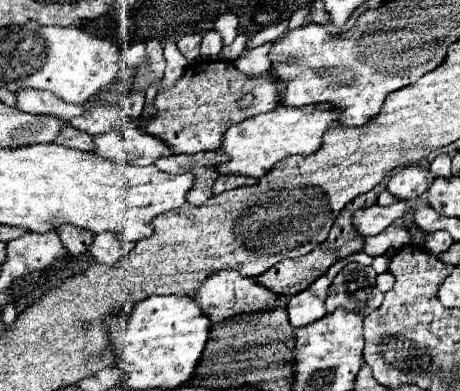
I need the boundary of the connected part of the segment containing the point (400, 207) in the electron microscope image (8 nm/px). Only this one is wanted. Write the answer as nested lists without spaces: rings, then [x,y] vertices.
[[[400,201],[392,207],[380,207],[380,205],[372,205],[372,207],[362,207],[356,209],[352,213],[352,225],[360,235],[378,235],[382,229],[386,229],[388,225],[392,225],[398,217],[406,215],[410,211],[410,207]]]

